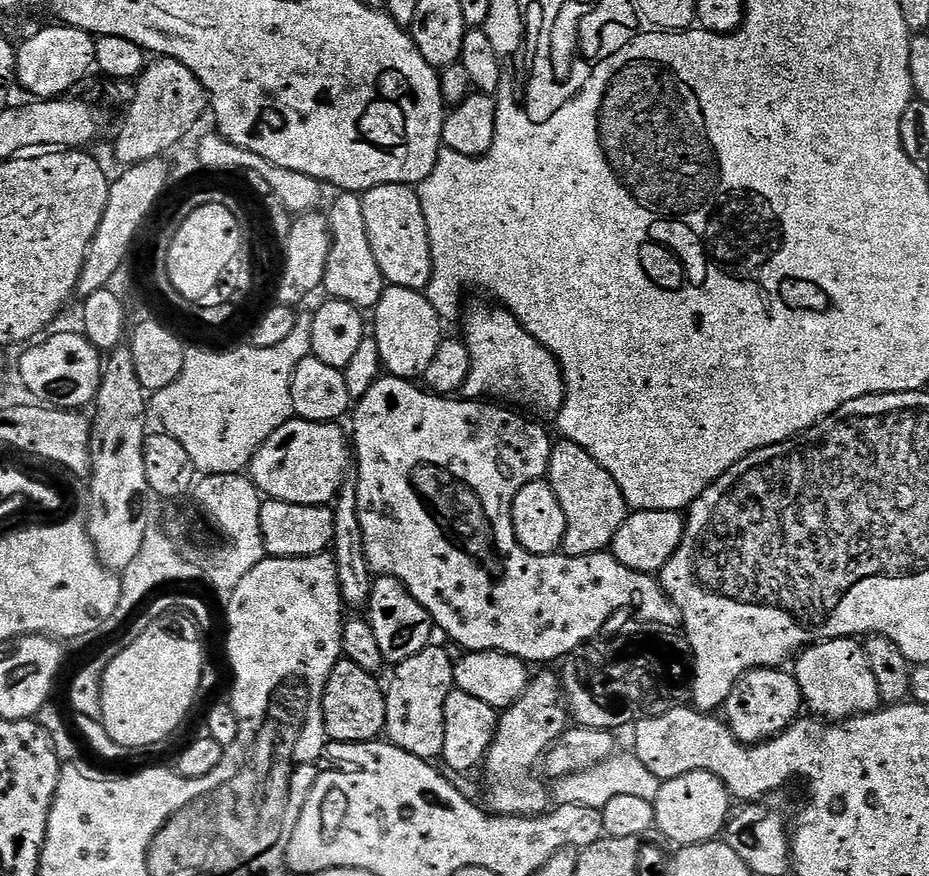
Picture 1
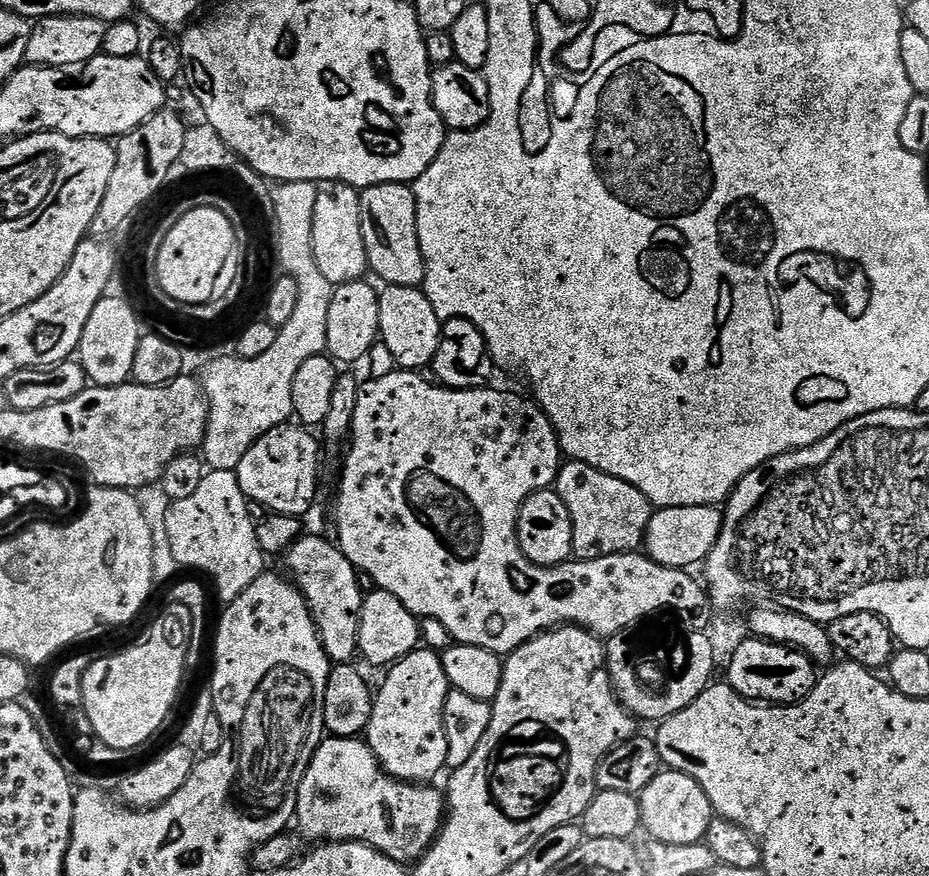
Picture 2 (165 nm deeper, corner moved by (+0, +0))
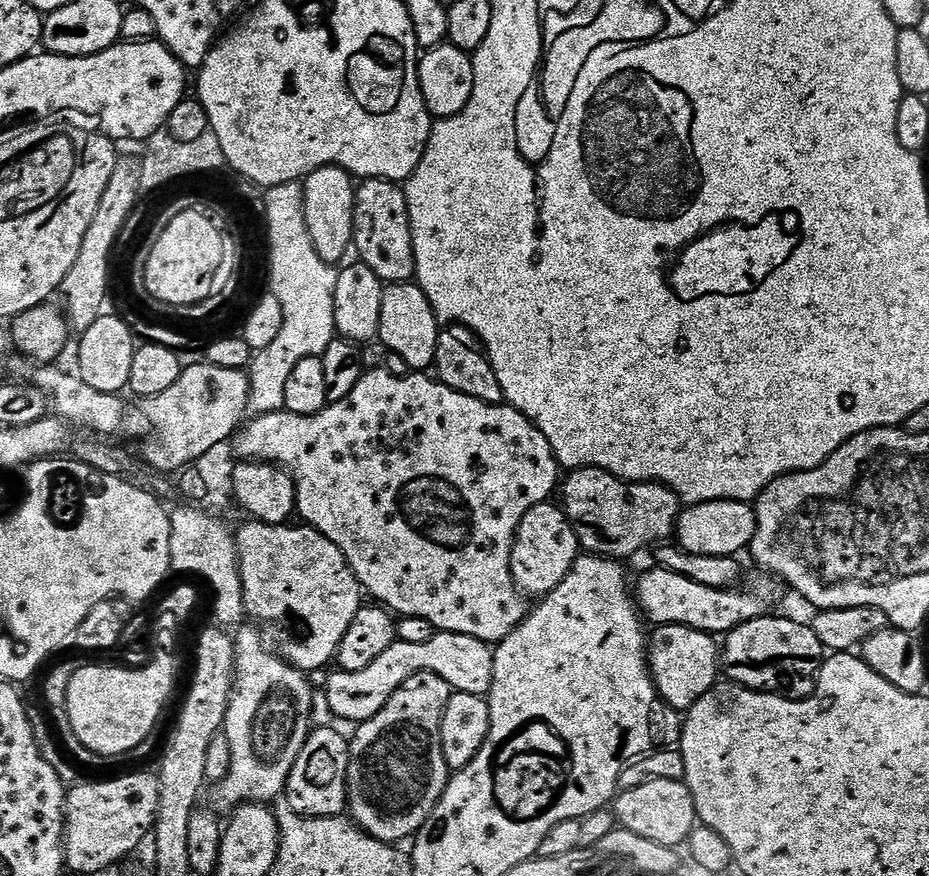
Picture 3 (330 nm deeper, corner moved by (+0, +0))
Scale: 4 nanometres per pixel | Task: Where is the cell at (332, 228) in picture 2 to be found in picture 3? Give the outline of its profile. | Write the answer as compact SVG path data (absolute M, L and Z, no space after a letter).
M331 164L314 170L309 176L304 177L302 183L304 185L304 217L310 234L310 242L314 242L314 250L318 250L318 254L326 263L333 266L339 265L345 259L343 256L347 254L348 248L350 252L354 244L352 231L354 230L357 181L351 172Z

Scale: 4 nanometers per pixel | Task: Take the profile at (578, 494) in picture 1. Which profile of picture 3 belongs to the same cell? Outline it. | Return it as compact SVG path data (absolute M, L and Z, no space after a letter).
M573 468L565 476L568 477L565 480L563 477L562 480L562 507L585 553L611 556L614 560L624 562L627 561L627 556L632 556L643 548L663 545L675 533L682 501L665 484L653 484L651 480L623 480L601 468Z

